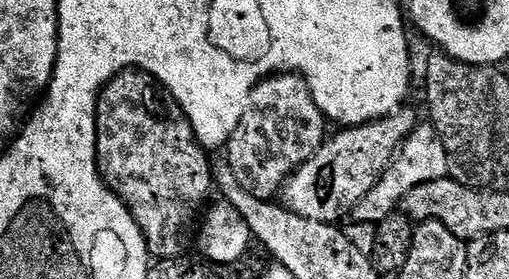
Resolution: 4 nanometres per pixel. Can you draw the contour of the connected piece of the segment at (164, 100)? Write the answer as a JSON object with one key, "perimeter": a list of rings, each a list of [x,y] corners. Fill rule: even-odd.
{"perimeter":[[[125,69],[117,73],[113,79],[109,79],[108,86],[100,92],[100,104],[97,107],[96,115],[96,161],[100,166],[101,172],[106,176],[107,182],[111,184],[116,193],[128,203],[137,215],[138,222],[148,242],[149,256],[175,257],[185,254],[189,250],[188,246],[191,243],[193,246],[194,236],[198,231],[198,216],[201,214],[205,204],[209,202],[208,194],[214,191],[214,167],[213,164],[208,164],[208,155],[209,152],[200,146],[194,129],[190,125],[188,118],[184,116],[184,110],[180,108],[178,101],[174,101],[172,94],[152,75],[143,74],[136,69]]]}

